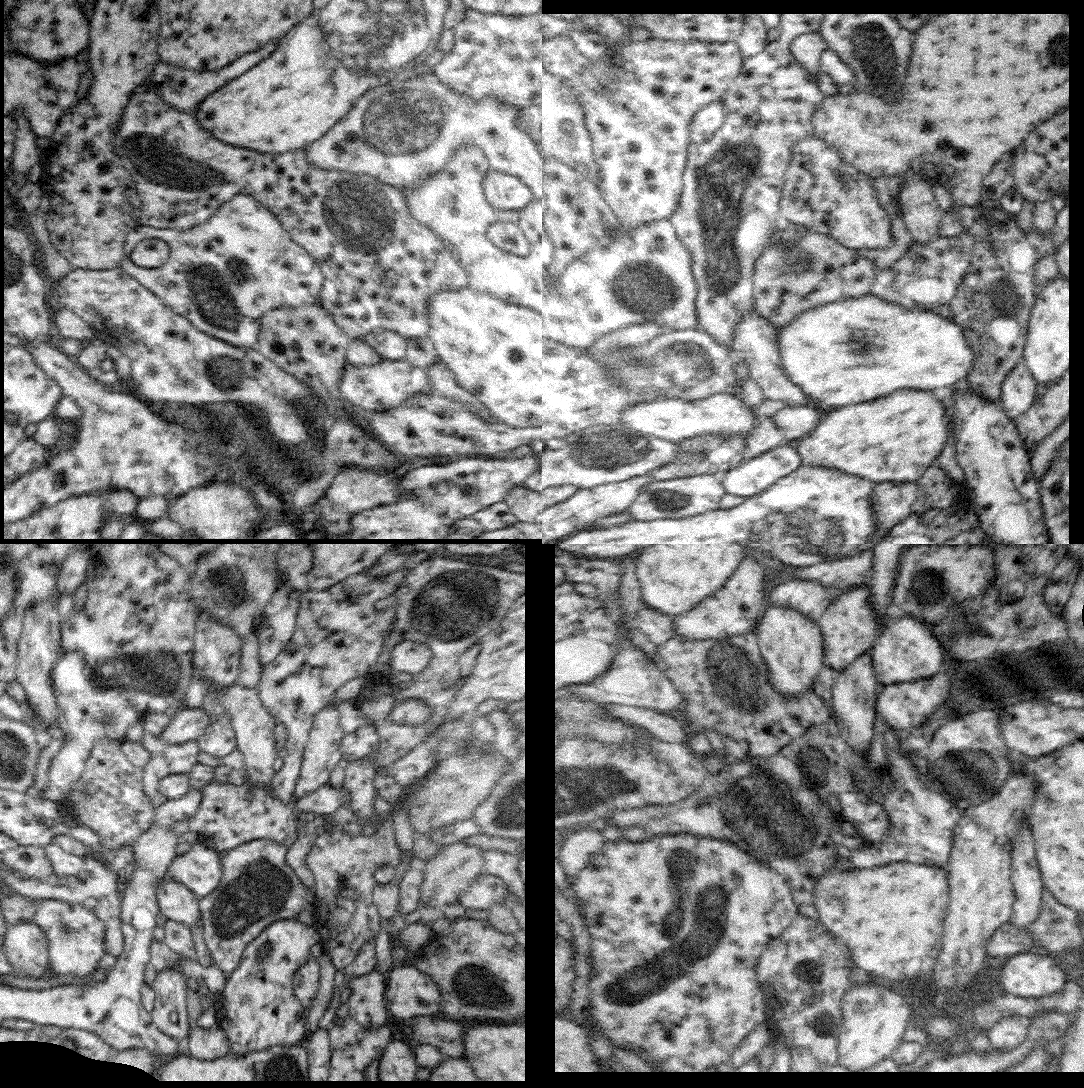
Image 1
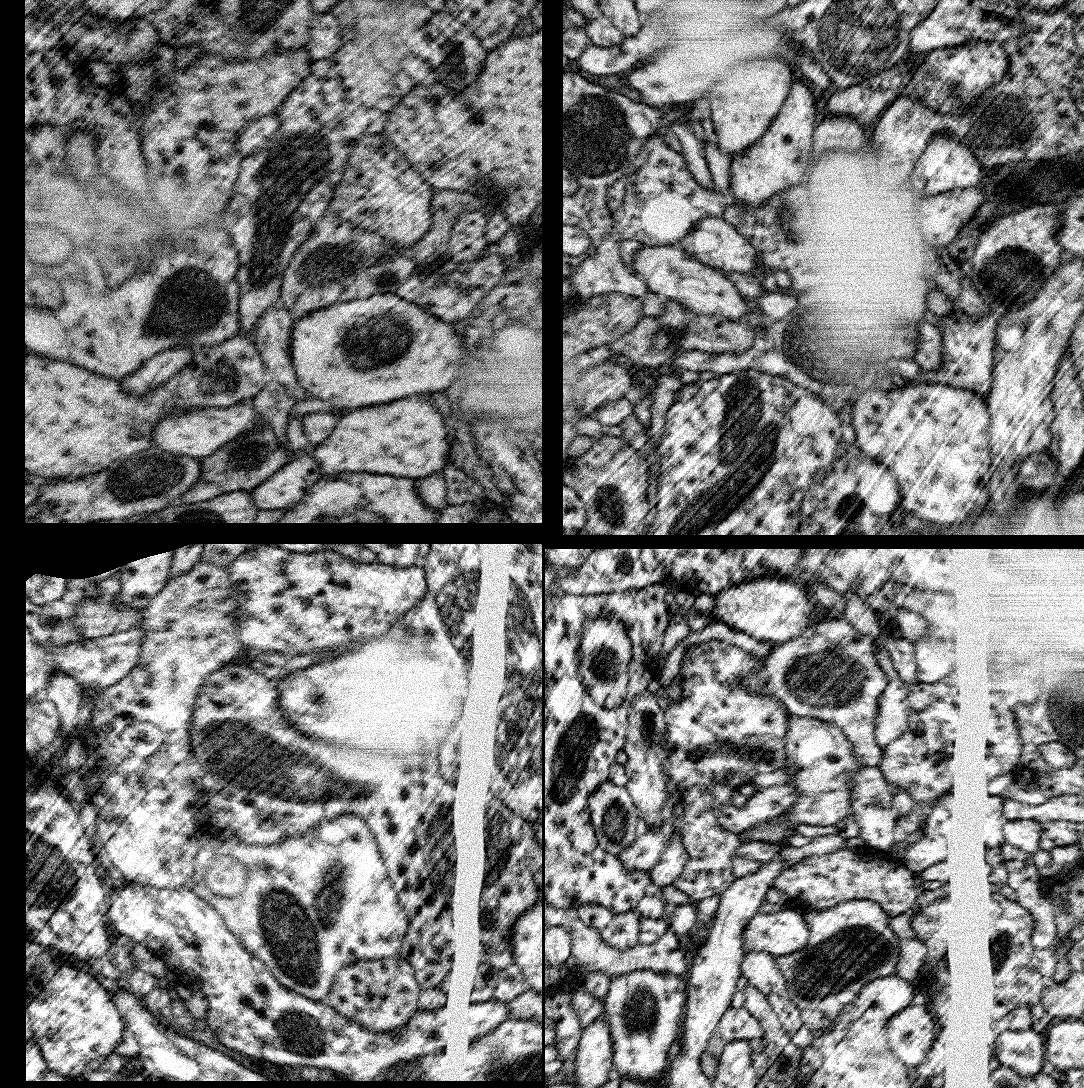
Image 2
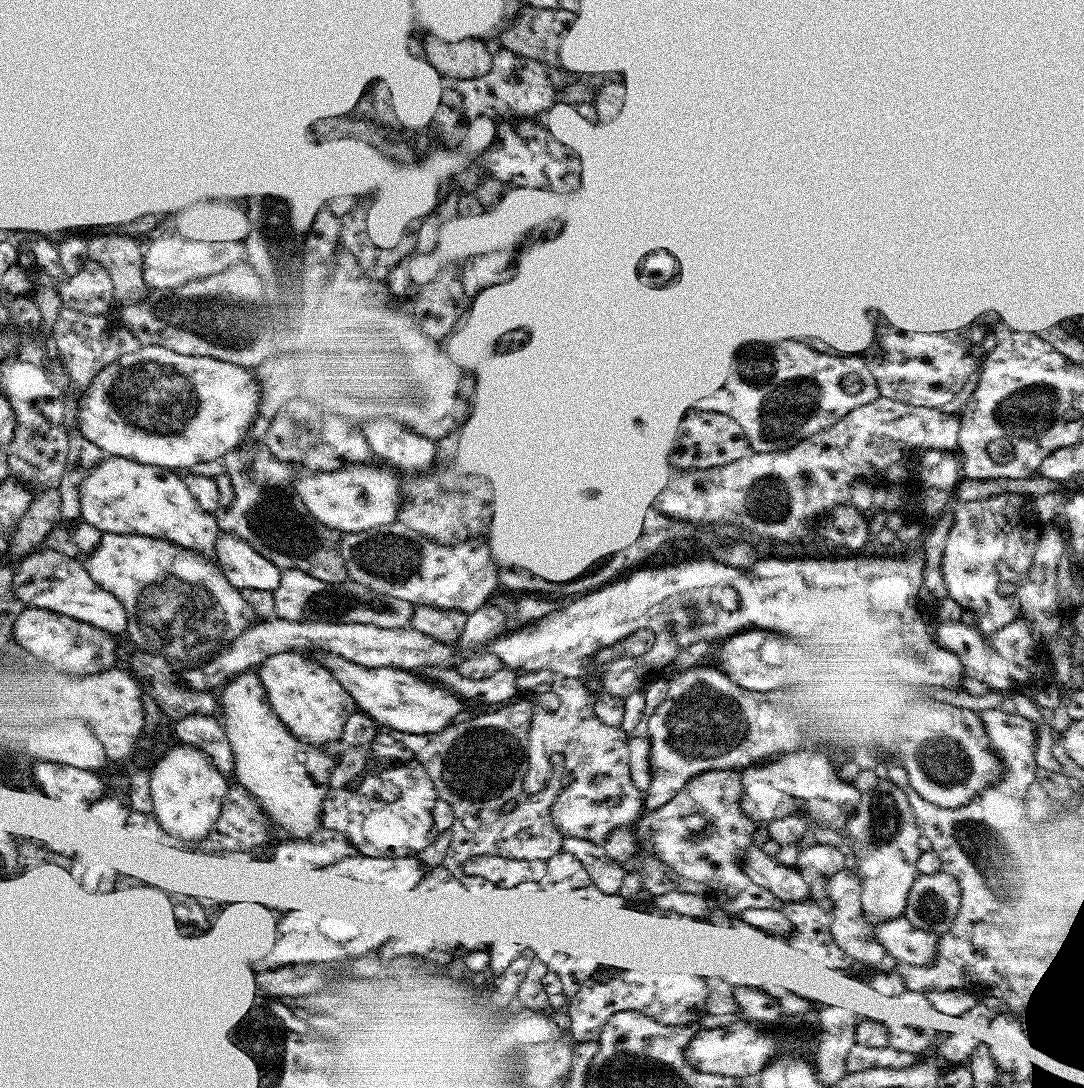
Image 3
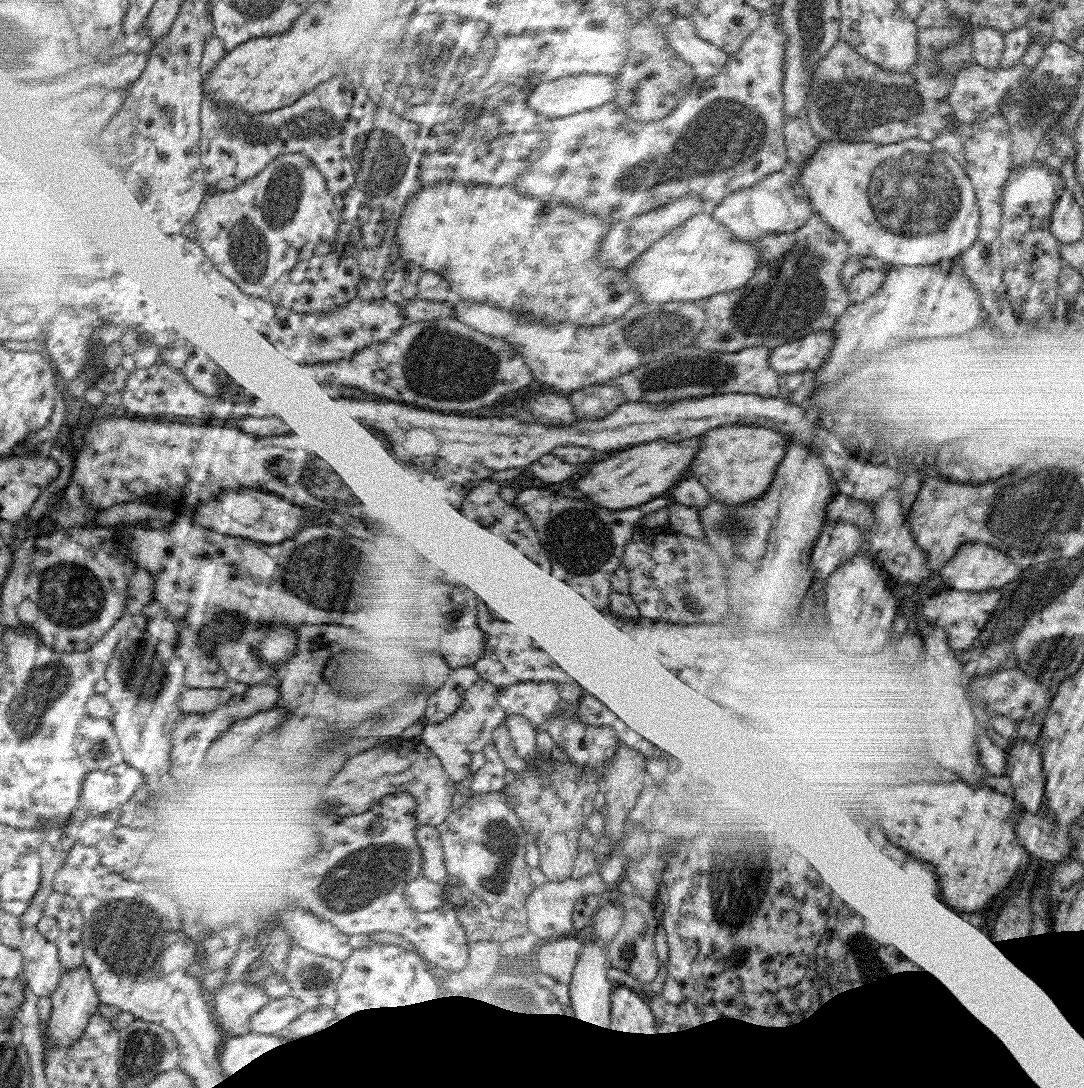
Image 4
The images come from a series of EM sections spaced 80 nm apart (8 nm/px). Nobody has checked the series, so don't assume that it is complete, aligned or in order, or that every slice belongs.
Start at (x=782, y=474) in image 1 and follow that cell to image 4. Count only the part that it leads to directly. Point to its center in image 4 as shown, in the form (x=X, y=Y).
(x=810, y=353)

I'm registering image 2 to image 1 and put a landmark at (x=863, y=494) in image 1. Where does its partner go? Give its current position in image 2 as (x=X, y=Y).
(x=397, y=492)

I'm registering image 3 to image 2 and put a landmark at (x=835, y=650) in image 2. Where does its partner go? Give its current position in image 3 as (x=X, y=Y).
(x=698, y=695)

